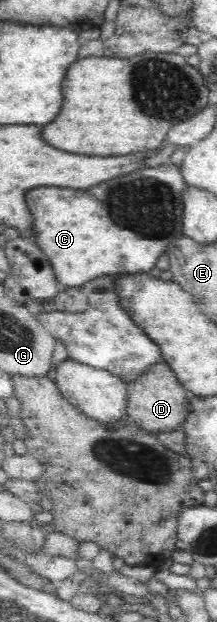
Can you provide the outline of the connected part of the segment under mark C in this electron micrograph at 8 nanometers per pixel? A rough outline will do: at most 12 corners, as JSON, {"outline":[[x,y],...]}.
{"outline":[[180,167],[25,193],[59,285],[147,273],[184,236]]}

